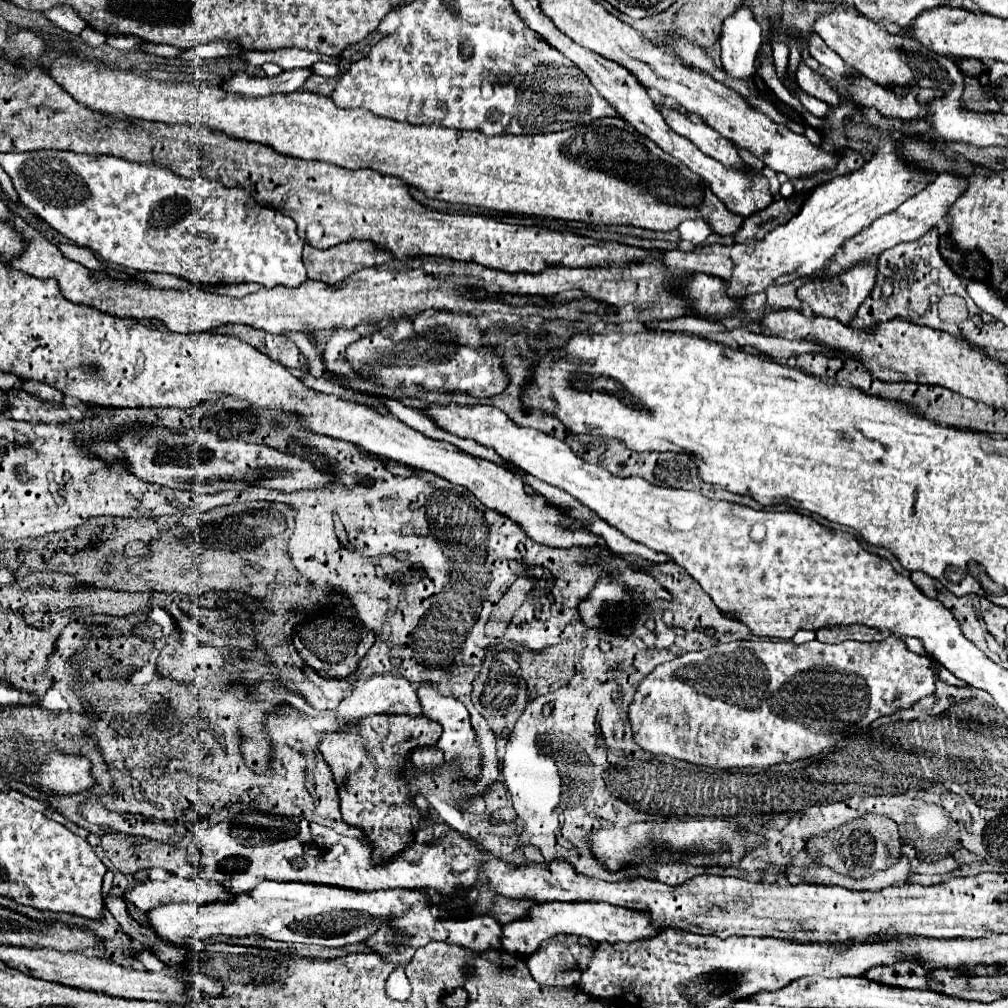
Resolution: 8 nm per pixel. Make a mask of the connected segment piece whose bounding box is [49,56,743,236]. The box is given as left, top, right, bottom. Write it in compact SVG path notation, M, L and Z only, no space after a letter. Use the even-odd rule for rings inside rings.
M59 56L57 66L51 66L49 74L63 90L67 90L69 96L97 112L127 114L131 118L157 120L167 124L205 124L209 128L225 132L231 138L271 146L283 156L299 160L323 160L351 170L371 168L381 174L391 174L403 178L409 186L423 190L425 196L445 200L451 204L467 204L505 214L577 220L593 226L623 224L655 232L675 230L687 218L703 218L719 236L731 236L743 224L743 218L735 216L735 212L729 212L699 174L691 172L685 164L679 164L679 160L665 154L653 140L639 134L635 128L631 128L631 124L627 124L621 118L603 118L555 134L503 134L489 138L483 132L443 128L441 124L415 126L409 122L379 118L365 108L343 110L337 108L331 98L307 90L249 98L225 92L221 84L163 82L137 74L135 70L117 70L99 60L79 60L71 56Z

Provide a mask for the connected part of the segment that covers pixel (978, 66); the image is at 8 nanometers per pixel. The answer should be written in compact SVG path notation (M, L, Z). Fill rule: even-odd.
M957 60L957 66L963 74L969 74L969 76L979 76L985 72L985 66L979 60Z

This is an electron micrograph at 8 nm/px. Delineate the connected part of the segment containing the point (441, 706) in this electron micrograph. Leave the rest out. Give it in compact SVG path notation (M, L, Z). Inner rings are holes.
M419 682L415 686L415 692L417 692L419 704L421 704L423 716L427 716L431 720L437 720L443 726L443 734L441 734L441 738L435 746L443 752L445 762L455 762L459 766L461 778L465 778L469 782L477 782L479 774L481 774L481 746L475 740L475 730L471 728L467 708L459 700L455 700L453 696L443 696L433 686L433 682Z

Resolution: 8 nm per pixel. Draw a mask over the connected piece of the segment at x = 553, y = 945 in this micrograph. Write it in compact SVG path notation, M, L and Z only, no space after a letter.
M547 940L541 944L537 952L525 958L529 974L545 986L561 986L571 988L577 986L581 980L581 970L563 942Z

